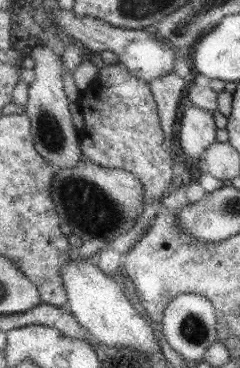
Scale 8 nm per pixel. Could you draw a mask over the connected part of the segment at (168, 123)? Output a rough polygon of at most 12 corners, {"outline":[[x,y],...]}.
{"outline":[[178,74],[148,83],[156,103],[172,172],[187,185],[187,160],[175,140],[175,116],[183,94]]}

